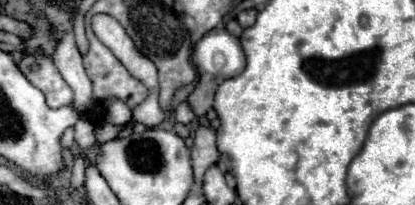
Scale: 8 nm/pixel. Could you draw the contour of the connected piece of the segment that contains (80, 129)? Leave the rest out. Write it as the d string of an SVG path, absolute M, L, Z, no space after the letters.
M79 118L73 128L75 128L75 142L77 142L81 148L89 148L89 146L97 144L95 132L93 132L93 124L91 124L89 120Z

